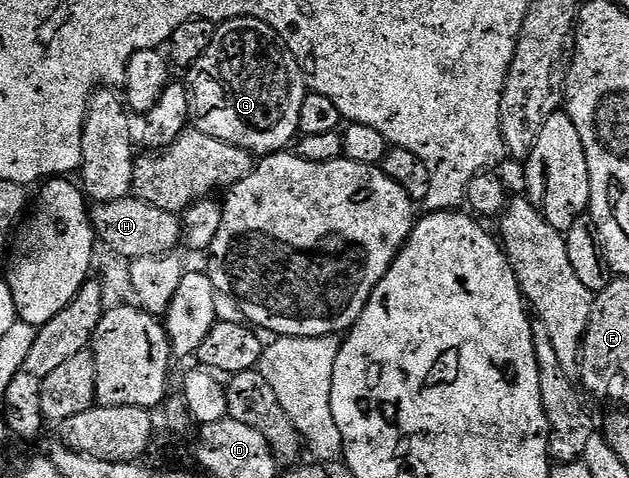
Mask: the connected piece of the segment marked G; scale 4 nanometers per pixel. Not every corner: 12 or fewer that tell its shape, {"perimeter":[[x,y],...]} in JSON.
{"perimeter":[[264,21],[217,24],[193,130],[251,153],[299,134],[308,80]]}

